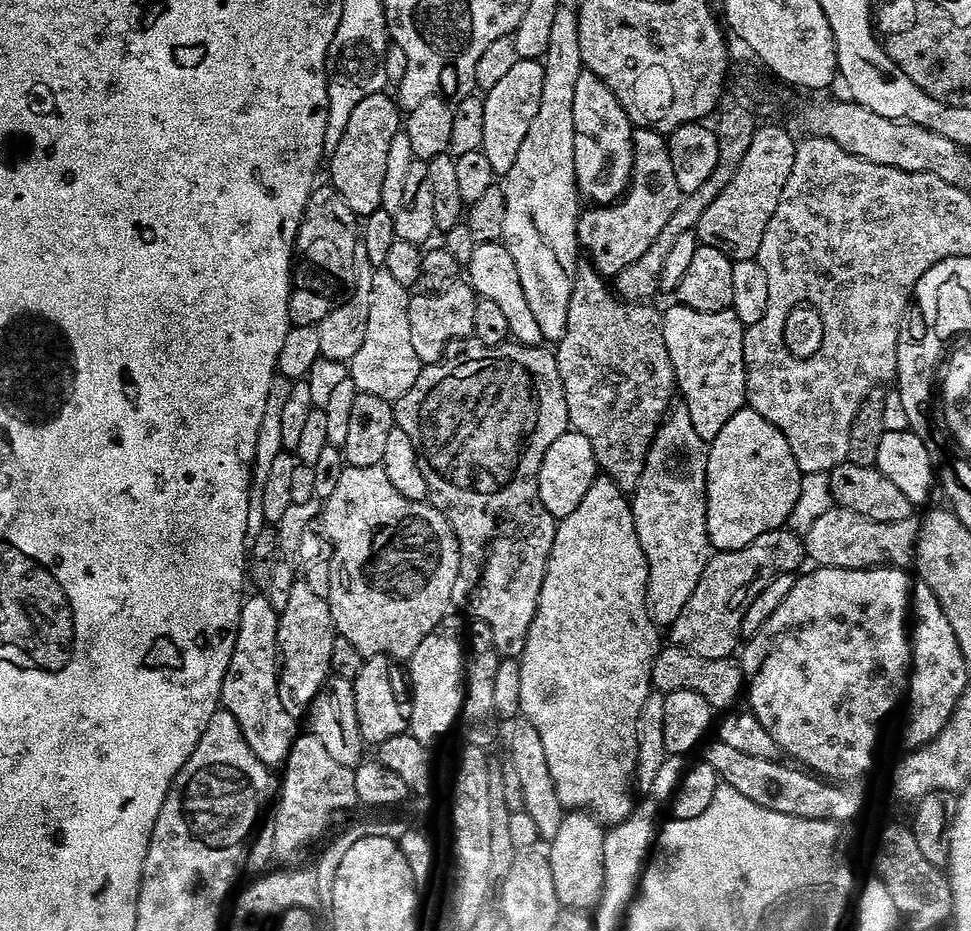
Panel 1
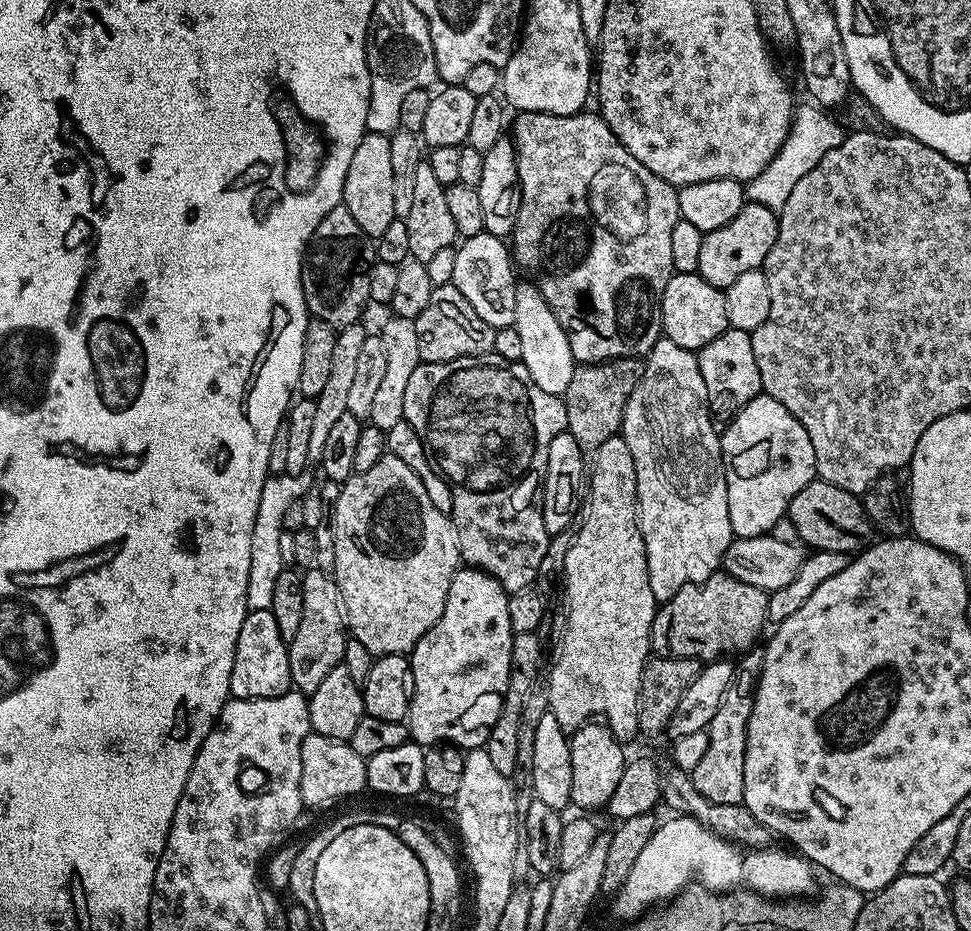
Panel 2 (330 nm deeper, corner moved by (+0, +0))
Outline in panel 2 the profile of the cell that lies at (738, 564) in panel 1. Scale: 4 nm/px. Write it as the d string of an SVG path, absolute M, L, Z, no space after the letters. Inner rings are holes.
M717 574L701 584L682 586L674 598L657 607L652 623L651 651L657 656L681 656L701 662L727 657L728 652L743 654L757 647L756 639L765 635L768 624L769 593L738 582L738 578Z

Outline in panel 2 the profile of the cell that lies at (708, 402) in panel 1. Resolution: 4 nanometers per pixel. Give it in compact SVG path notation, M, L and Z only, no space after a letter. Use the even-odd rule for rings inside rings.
M729 326L714 342L698 352L698 366L702 370L702 382L706 382L708 410L713 417L731 418L741 412L755 396L761 395L758 362L754 362L752 334Z

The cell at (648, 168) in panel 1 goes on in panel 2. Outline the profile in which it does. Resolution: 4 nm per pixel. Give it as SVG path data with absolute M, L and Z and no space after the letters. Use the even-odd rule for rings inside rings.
M591 110L575 112L572 116L555 116L549 112L521 112L510 124L510 136L516 146L516 165L520 179L520 209L516 228L511 235L512 252L519 265L521 263L526 271L536 275L534 280L540 293L571 333L568 341L572 347L572 356L581 365L603 364L606 360L644 358L651 352L657 340L661 339L660 299L666 290L666 282L670 282L674 274L670 258L670 241L674 234L674 226L681 219L676 197L677 189L662 178L658 178L658 174L646 170L646 166L642 166L642 162L638 162L638 158L634 158L634 154L630 154L630 150L626 150L626 146L620 144L620 139L610 130L603 116L592 112Z

